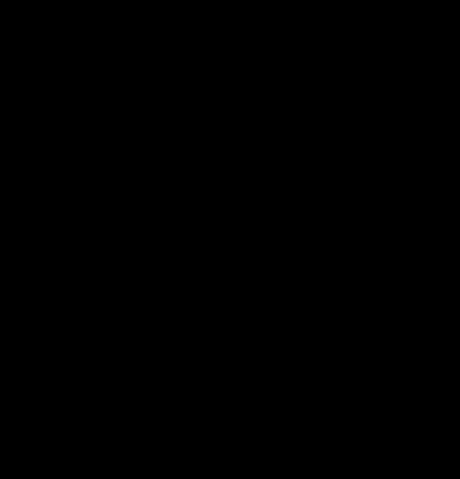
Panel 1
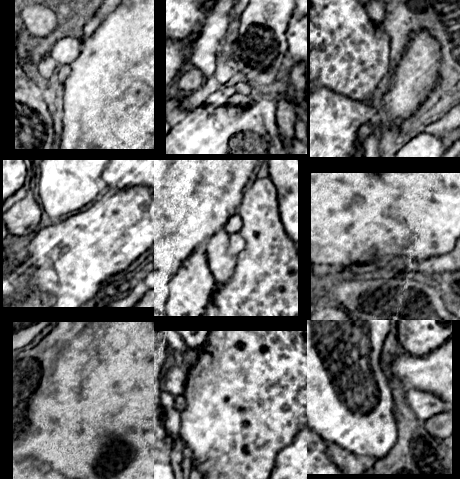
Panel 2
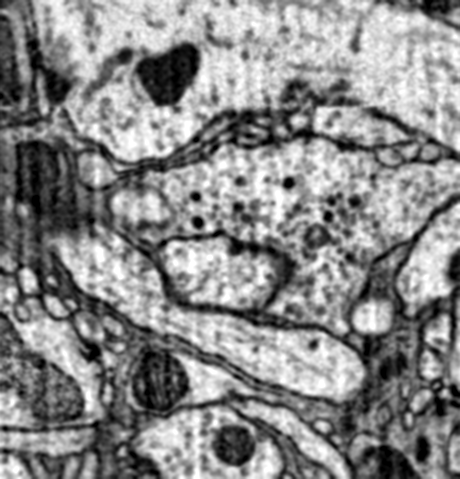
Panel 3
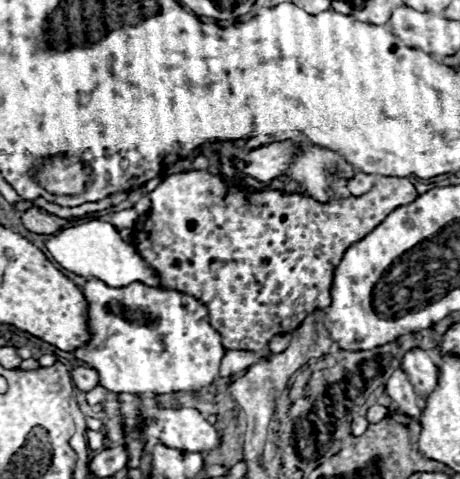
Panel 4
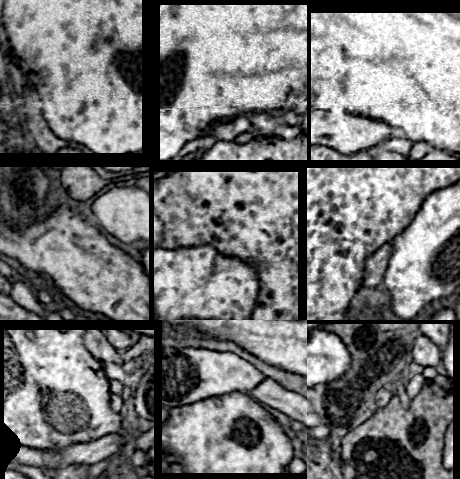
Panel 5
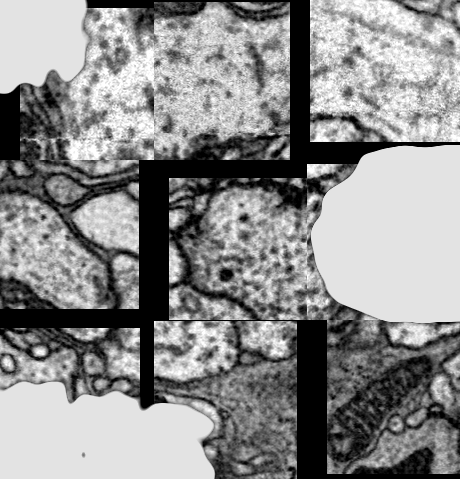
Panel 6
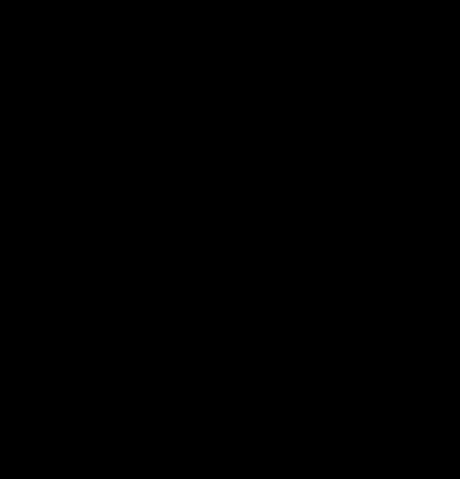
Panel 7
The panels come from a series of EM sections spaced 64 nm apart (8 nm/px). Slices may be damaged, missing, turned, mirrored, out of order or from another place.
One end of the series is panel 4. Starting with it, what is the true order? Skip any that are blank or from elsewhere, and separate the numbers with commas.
4, 6, 2, 5, 3

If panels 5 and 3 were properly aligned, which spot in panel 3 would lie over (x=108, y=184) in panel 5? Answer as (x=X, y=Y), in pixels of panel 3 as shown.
(x=121, y=178)

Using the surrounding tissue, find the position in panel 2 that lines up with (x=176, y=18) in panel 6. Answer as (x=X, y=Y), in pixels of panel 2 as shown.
(x=41, y=393)

